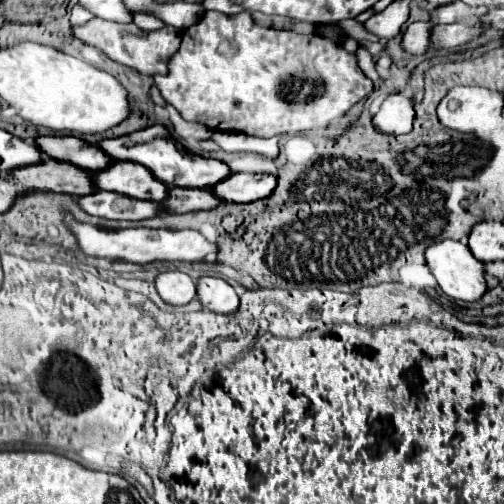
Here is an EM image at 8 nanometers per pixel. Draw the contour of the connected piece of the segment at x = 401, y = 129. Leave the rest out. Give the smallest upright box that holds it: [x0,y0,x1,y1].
[372,94,414,136]

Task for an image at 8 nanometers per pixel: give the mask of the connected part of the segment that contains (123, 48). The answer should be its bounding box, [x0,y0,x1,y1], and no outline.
[74,18,180,76]

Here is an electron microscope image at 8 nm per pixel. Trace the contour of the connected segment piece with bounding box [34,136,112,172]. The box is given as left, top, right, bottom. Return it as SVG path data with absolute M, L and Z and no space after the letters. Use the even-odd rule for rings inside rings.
M38 136L38 138L34 138L34 144L48 158L74 164L88 172L104 170L104 166L108 166L108 162L112 162L98 146L86 144L84 140L74 138L74 136Z

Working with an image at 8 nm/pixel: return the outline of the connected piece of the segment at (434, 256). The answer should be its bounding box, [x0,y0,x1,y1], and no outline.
[426,240,488,302]

